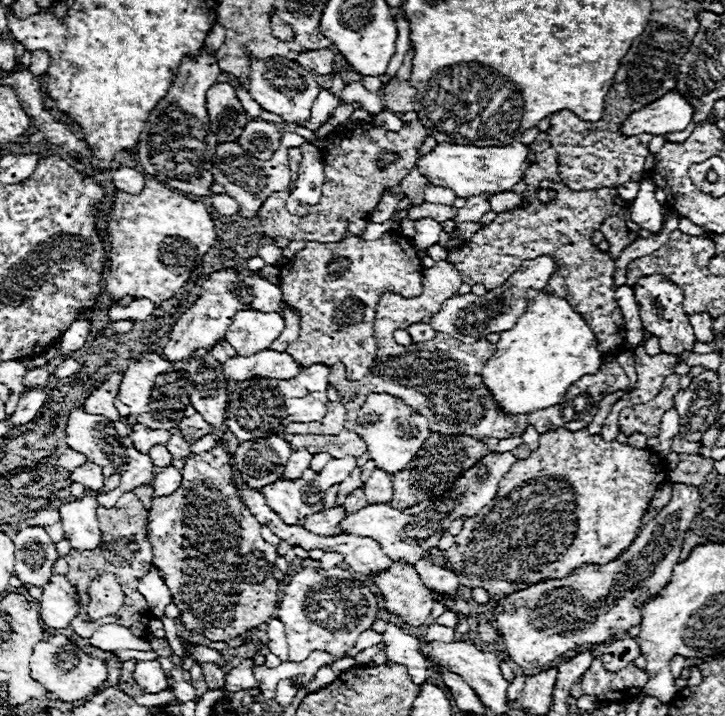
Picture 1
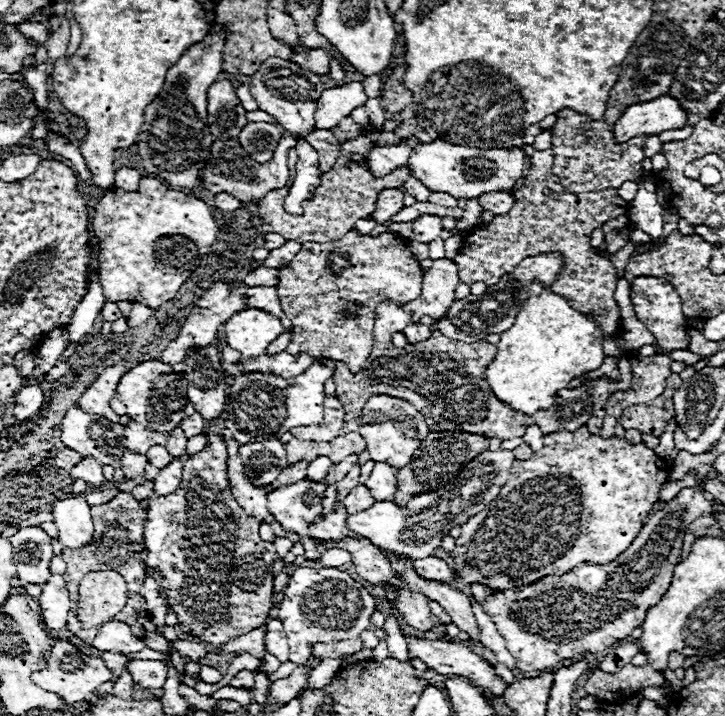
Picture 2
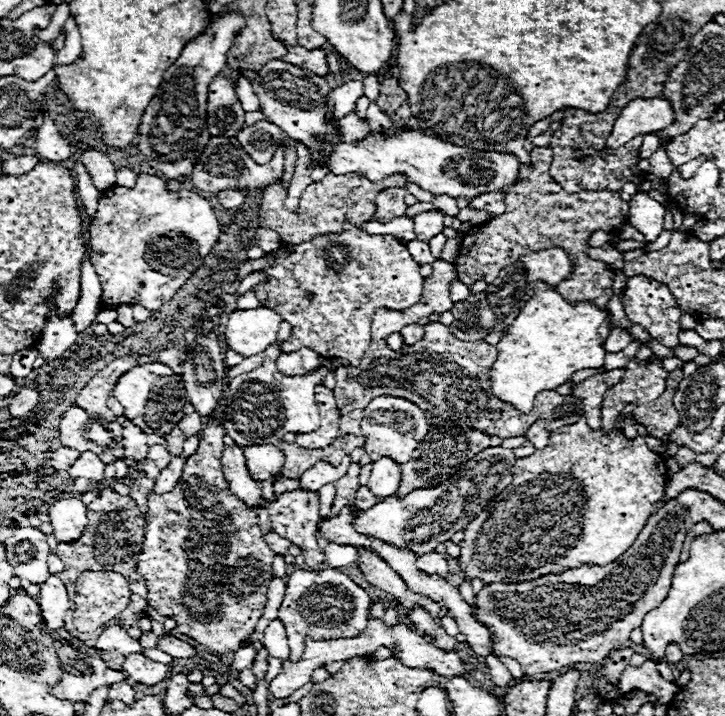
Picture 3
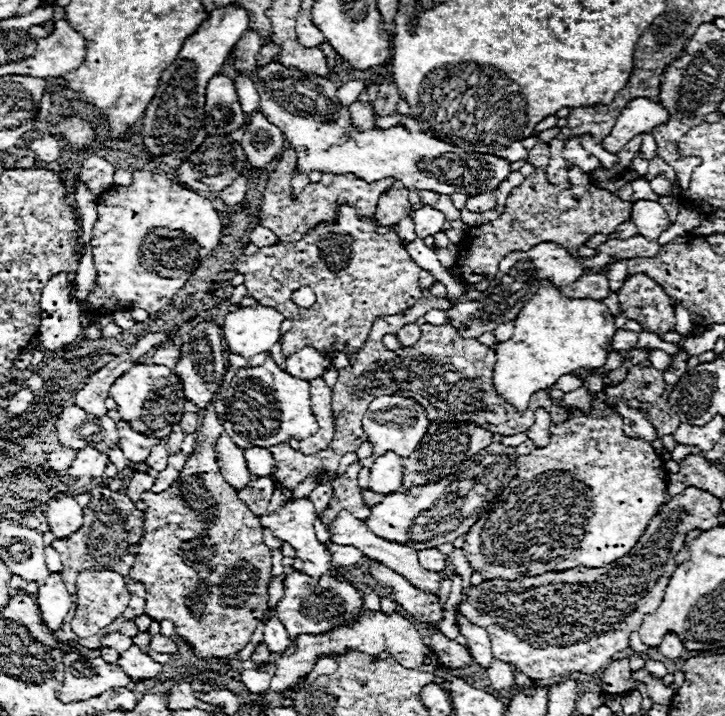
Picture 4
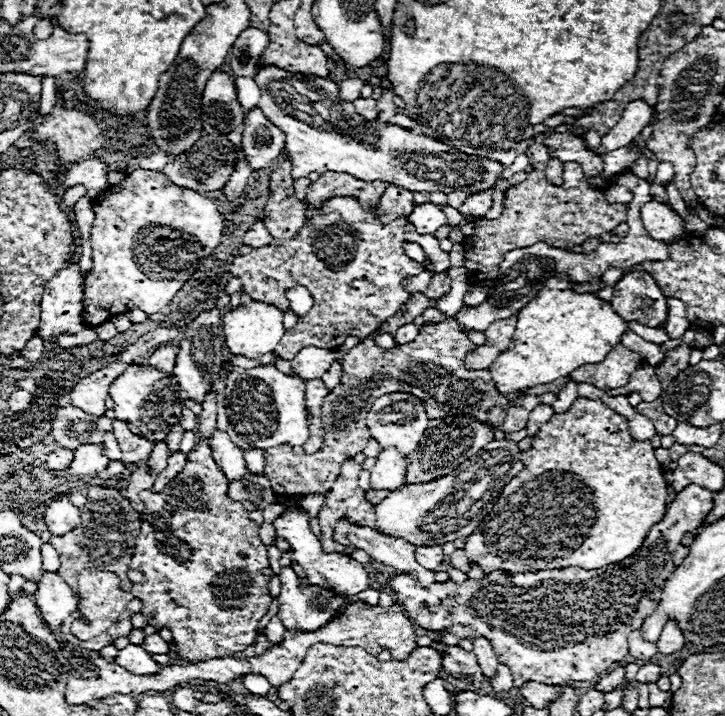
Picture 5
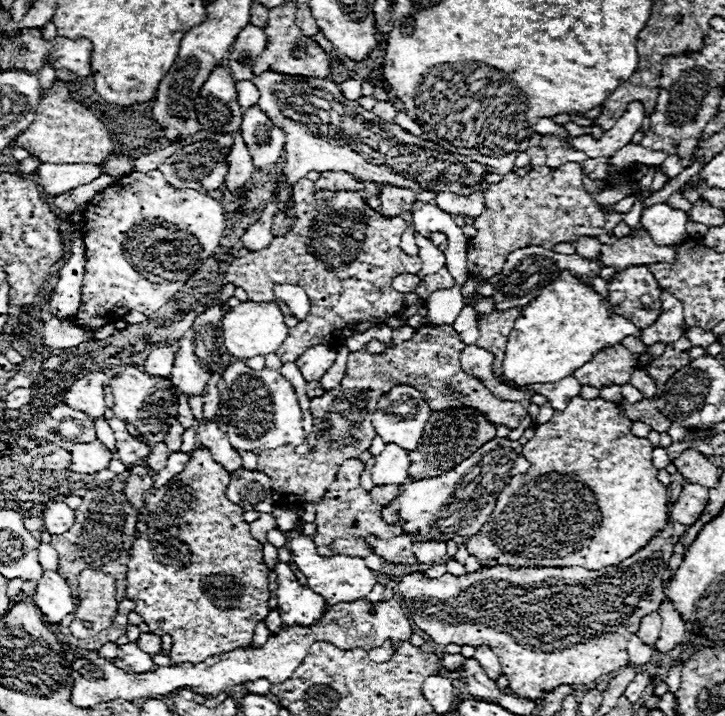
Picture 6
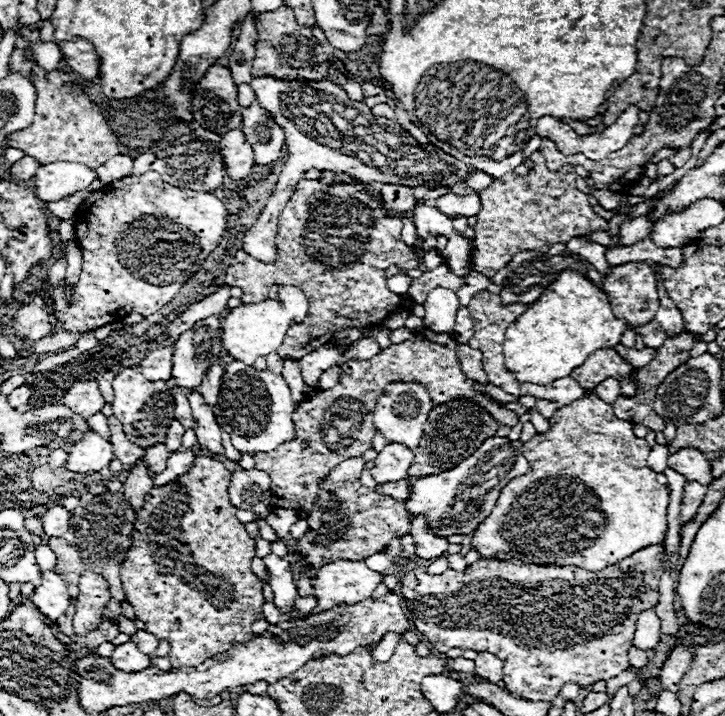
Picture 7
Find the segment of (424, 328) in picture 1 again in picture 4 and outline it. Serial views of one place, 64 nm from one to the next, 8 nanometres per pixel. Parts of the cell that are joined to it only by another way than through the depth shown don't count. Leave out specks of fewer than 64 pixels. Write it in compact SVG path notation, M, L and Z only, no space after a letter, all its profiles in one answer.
M418 324L402 326L402 328L396 332L396 336L398 336L398 340L400 340L402 346L412 346L414 342L418 342L420 334L422 334L422 332L420 332L420 326L418 326Z

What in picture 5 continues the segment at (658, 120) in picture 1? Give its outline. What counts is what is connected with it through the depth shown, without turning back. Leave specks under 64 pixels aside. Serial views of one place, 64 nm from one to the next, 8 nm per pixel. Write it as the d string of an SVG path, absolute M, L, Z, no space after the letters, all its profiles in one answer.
M644 100L630 102L630 106L622 112L622 118L616 122L616 126L602 136L598 154L606 154L622 146L628 146L642 132L642 128L652 120L652 114L654 110Z

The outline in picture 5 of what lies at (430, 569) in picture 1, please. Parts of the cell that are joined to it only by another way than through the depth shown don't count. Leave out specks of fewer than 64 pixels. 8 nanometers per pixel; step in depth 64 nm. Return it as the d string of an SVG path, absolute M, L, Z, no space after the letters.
M434 544L434 546L418 546L416 548L416 560L428 568L428 570L438 570L442 566L442 562L446 560L442 546Z

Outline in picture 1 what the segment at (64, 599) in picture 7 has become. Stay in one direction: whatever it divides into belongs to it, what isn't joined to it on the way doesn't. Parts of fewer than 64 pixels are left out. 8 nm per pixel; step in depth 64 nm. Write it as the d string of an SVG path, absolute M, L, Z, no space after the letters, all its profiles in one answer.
M54 574L44 586L44 594L38 600L40 616L50 628L68 628L70 620L76 616L76 590L70 586L64 574Z

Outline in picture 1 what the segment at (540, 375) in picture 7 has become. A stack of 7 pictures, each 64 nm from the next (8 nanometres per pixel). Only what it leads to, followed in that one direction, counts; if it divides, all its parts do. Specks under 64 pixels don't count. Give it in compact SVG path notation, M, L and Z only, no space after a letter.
M528 290L526 312L512 330L500 334L496 354L486 362L482 378L494 400L508 414L530 414L560 404L566 388L584 374L596 374L602 364L598 340L588 322L558 296Z

